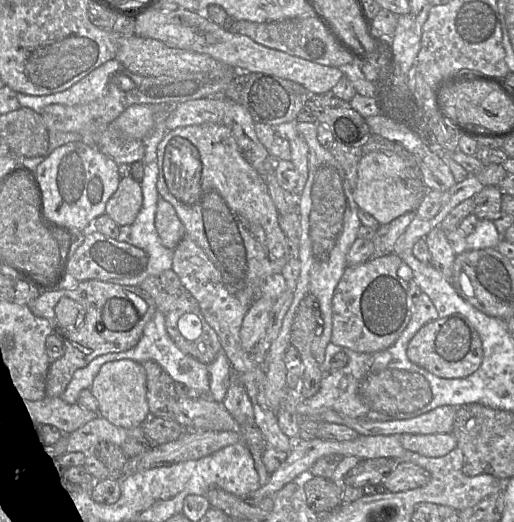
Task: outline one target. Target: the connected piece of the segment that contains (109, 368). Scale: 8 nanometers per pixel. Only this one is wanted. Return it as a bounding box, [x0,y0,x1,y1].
[89,359,150,428]

